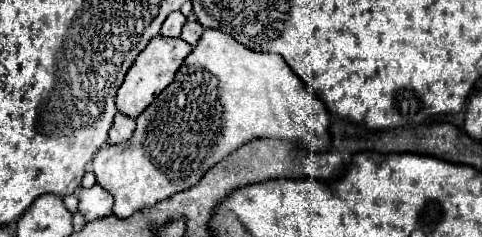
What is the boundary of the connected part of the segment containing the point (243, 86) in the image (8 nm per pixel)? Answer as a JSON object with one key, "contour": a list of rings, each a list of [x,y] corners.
{"contour":[[[204,29],[204,35],[184,59],[174,81],[150,103],[150,107],[136,119],[136,131],[124,145],[104,145],[92,165],[98,185],[102,185],[114,197],[112,213],[118,217],[130,217],[134,211],[150,207],[168,199],[174,193],[194,187],[208,169],[234,153],[240,145],[266,137],[290,141],[296,147],[306,147],[316,153],[330,149],[330,115],[308,87],[300,83],[300,77],[286,65],[280,55],[256,53],[232,39],[232,35]]]}

